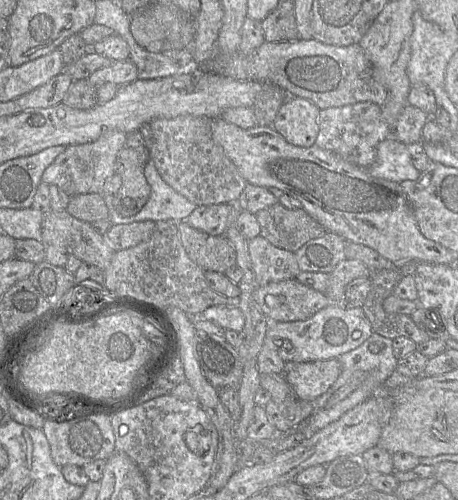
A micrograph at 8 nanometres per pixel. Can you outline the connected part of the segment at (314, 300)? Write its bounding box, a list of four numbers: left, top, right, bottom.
[253,278,331,322]

